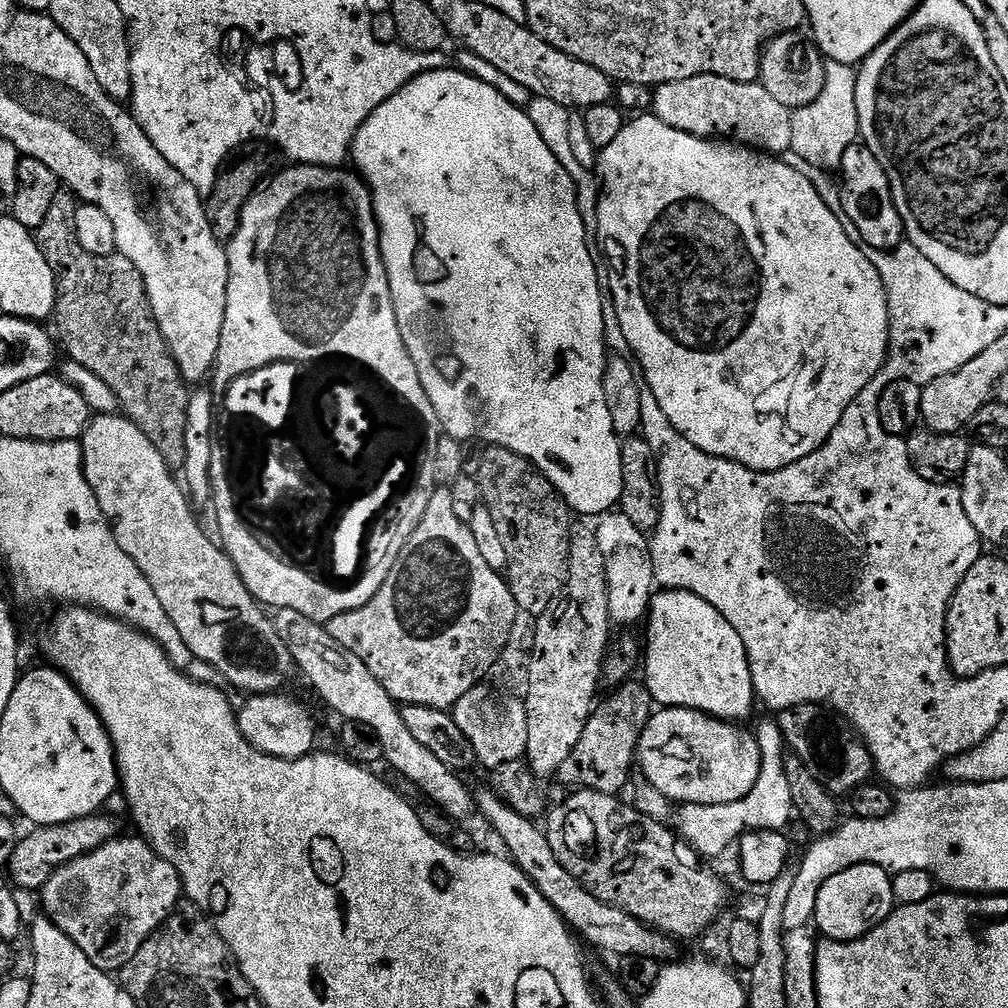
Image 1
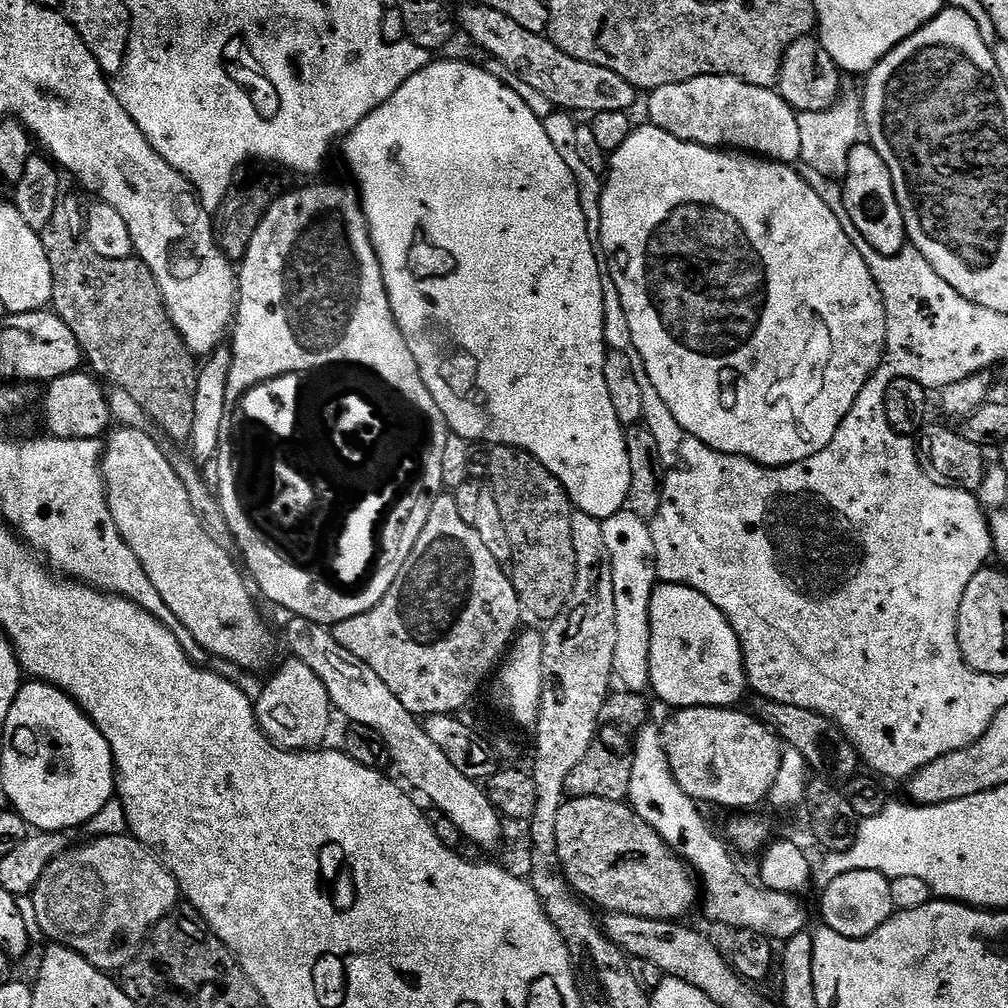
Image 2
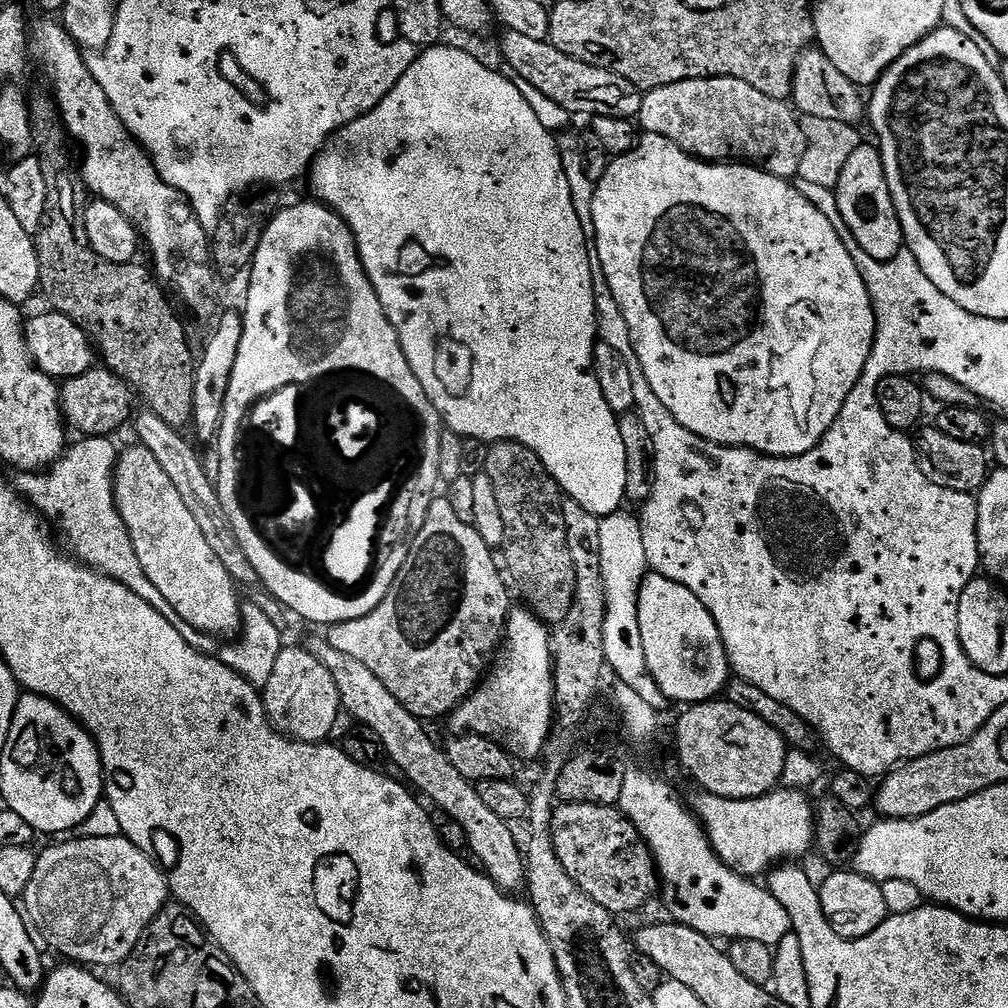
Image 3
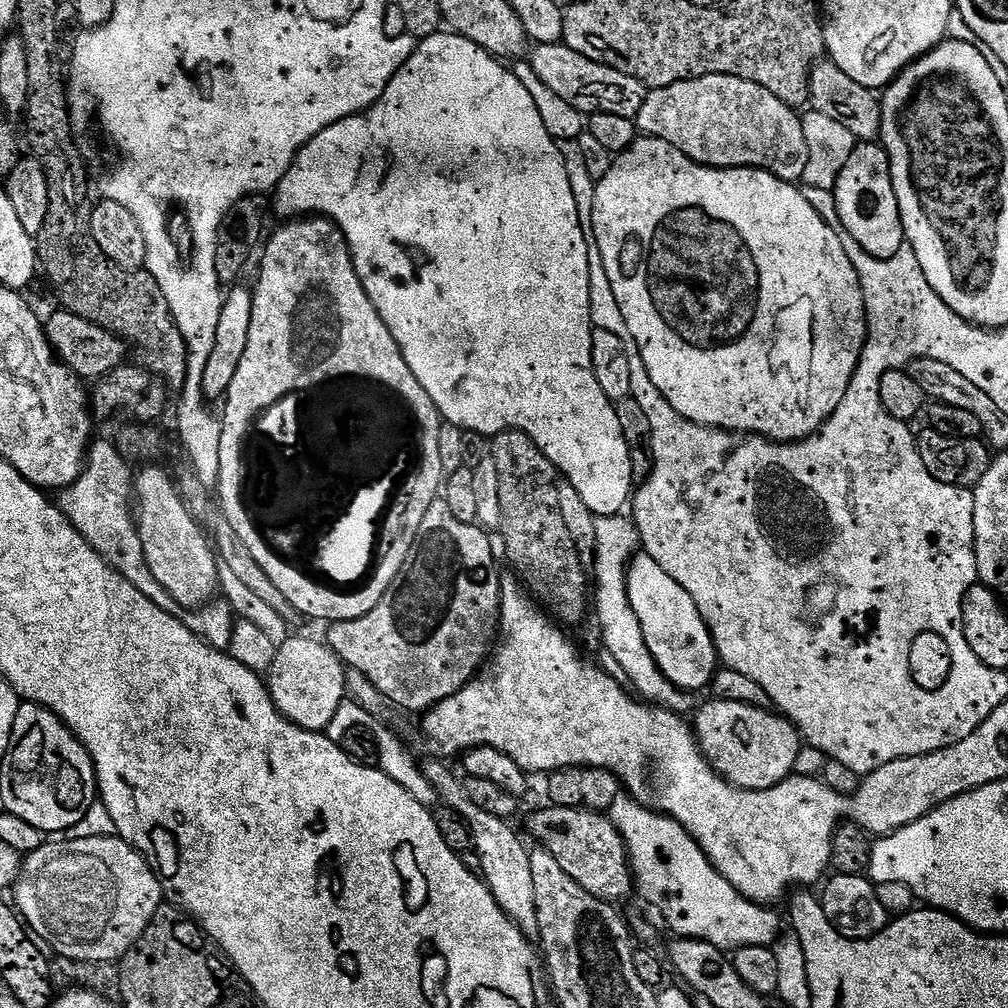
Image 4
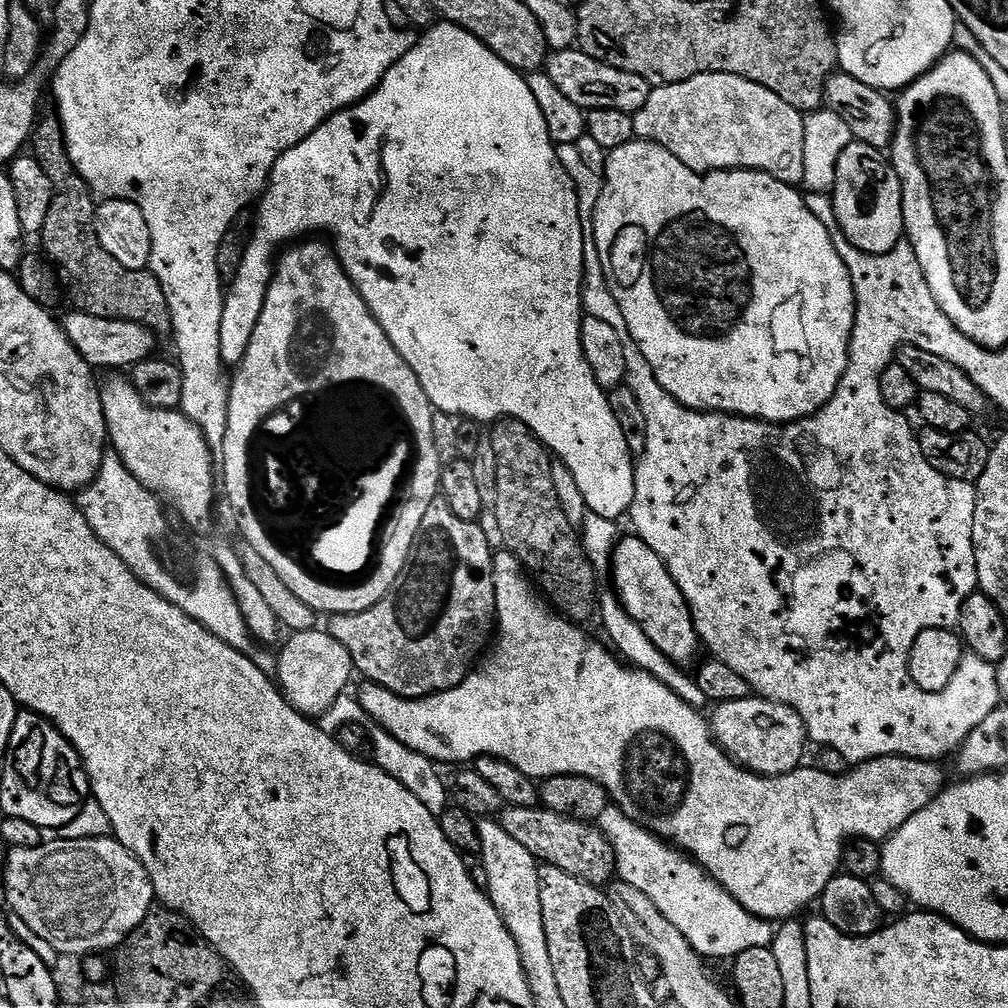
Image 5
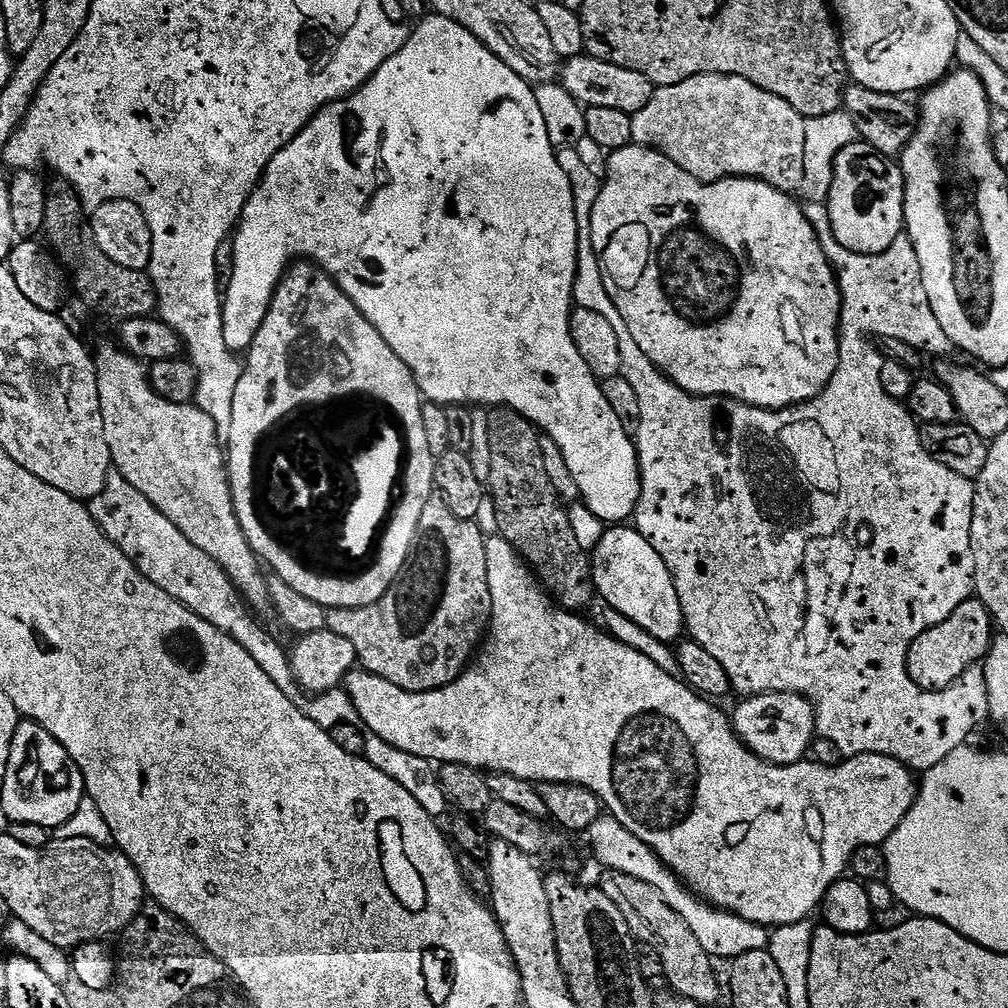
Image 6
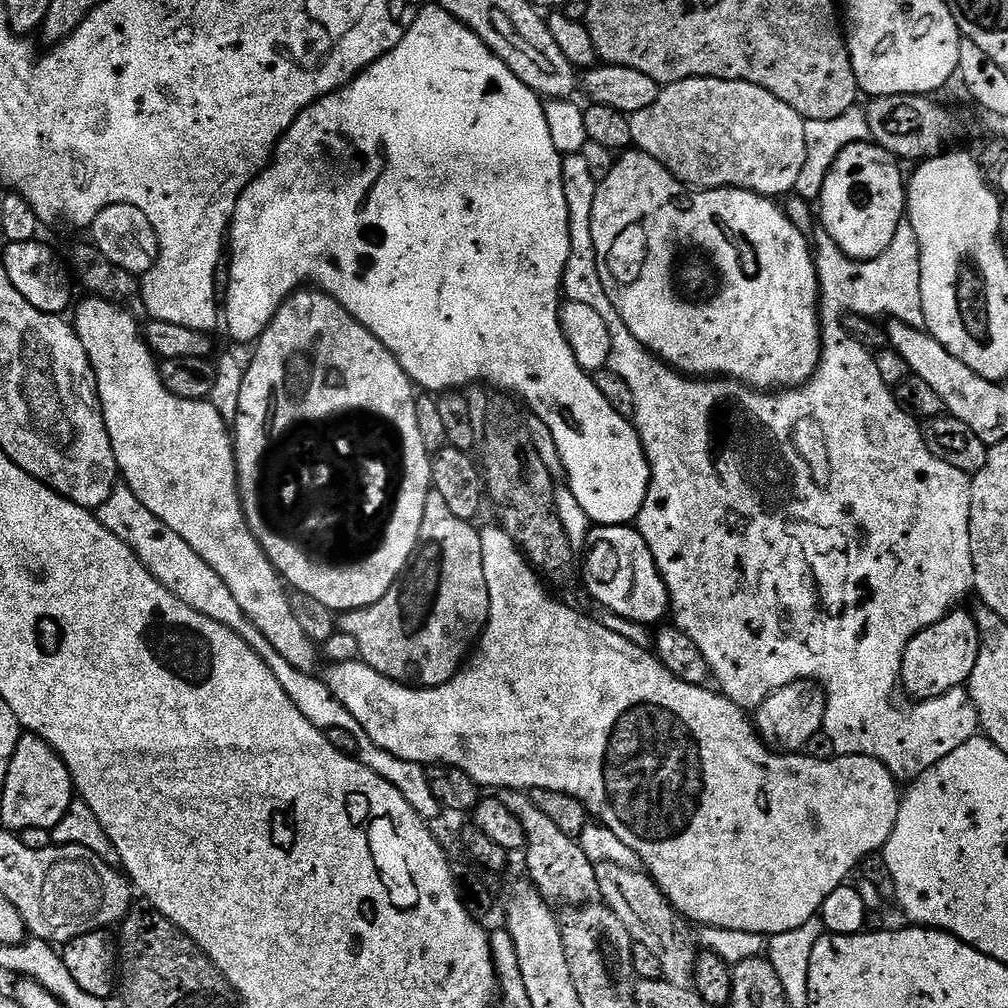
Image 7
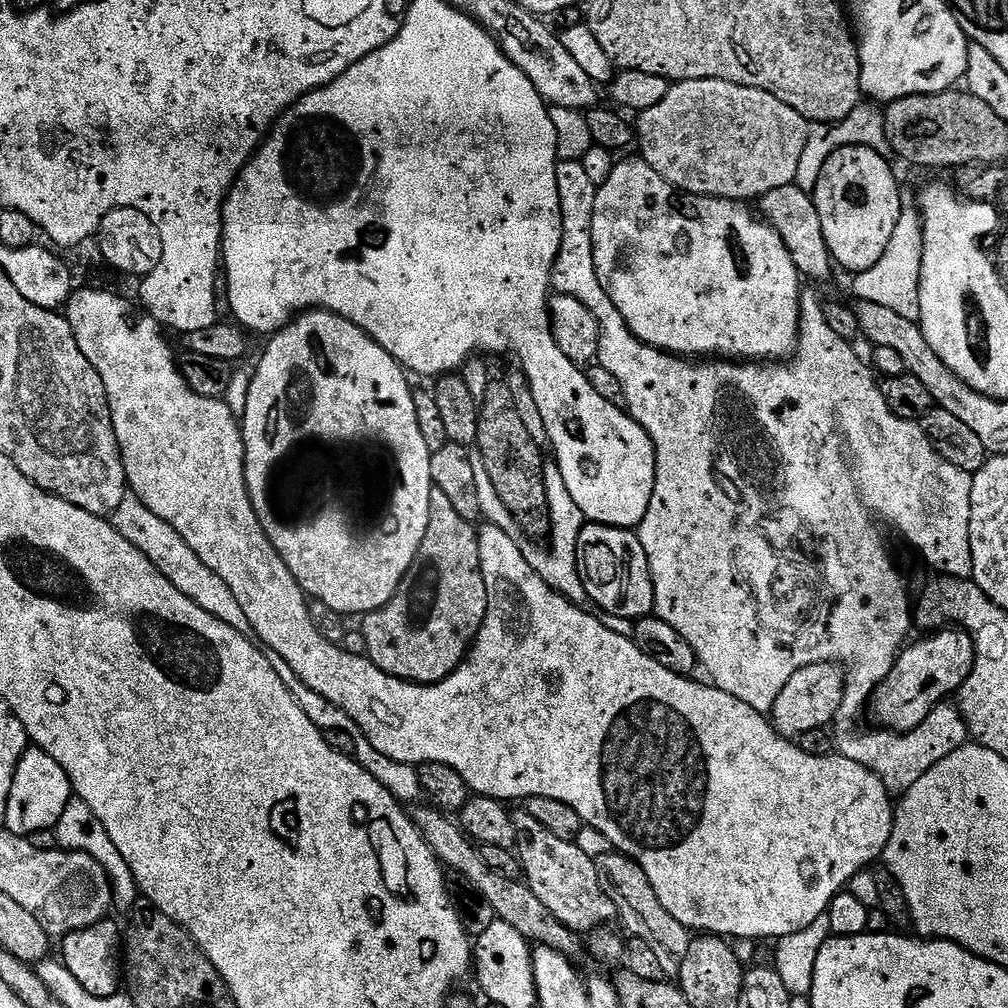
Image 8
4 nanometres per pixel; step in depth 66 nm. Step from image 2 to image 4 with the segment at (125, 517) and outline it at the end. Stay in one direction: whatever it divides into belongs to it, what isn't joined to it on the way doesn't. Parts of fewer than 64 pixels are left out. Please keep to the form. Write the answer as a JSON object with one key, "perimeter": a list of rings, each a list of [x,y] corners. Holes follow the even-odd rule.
{"perimeter":[[[144,468],[138,472],[134,480],[134,515],[150,574],[158,578],[181,609],[209,603],[218,592],[217,553],[205,529],[188,513],[185,497],[176,493],[175,482],[162,469]]]}

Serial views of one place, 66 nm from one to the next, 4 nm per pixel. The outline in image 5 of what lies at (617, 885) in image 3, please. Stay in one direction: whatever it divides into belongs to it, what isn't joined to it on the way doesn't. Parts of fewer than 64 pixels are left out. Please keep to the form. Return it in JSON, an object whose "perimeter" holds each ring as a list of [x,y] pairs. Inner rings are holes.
{"perimeter":[[[508,806],[501,811],[498,819],[502,830],[506,830],[506,834],[510,834],[510,838],[514,838],[519,845],[526,846],[526,850],[530,850],[537,862],[558,866],[558,870],[581,877],[597,886],[604,886],[604,883],[607,885],[616,876],[614,850],[599,827],[591,823],[554,814],[543,806]]]}

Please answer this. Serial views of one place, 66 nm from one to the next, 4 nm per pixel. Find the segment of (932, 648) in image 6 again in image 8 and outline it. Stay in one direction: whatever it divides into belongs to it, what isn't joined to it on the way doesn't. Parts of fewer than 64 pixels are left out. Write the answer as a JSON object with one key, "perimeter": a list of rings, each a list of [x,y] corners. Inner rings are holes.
{"perimeter":[[[945,626],[933,631],[925,640],[917,644],[909,643],[896,658],[896,664],[890,670],[890,674],[876,687],[870,701],[870,716],[876,719],[875,723],[881,728],[887,728],[893,732],[908,732],[917,728],[937,704],[947,701],[948,695],[959,693],[960,688],[970,678],[970,674],[976,665],[976,644],[972,641],[969,632],[959,626]]]}

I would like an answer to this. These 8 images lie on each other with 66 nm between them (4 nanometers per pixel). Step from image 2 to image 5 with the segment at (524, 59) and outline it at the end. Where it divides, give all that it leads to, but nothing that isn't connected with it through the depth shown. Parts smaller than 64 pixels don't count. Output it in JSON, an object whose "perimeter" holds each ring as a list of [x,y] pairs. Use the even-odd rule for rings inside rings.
{"perimeter":[[[568,48],[565,52],[552,52],[547,57],[546,73],[558,90],[583,110],[597,108],[635,114],[642,110],[642,106],[646,106],[646,98],[650,98],[653,90],[653,85],[648,84],[646,78],[638,78],[638,74],[606,66],[576,48]]]}

